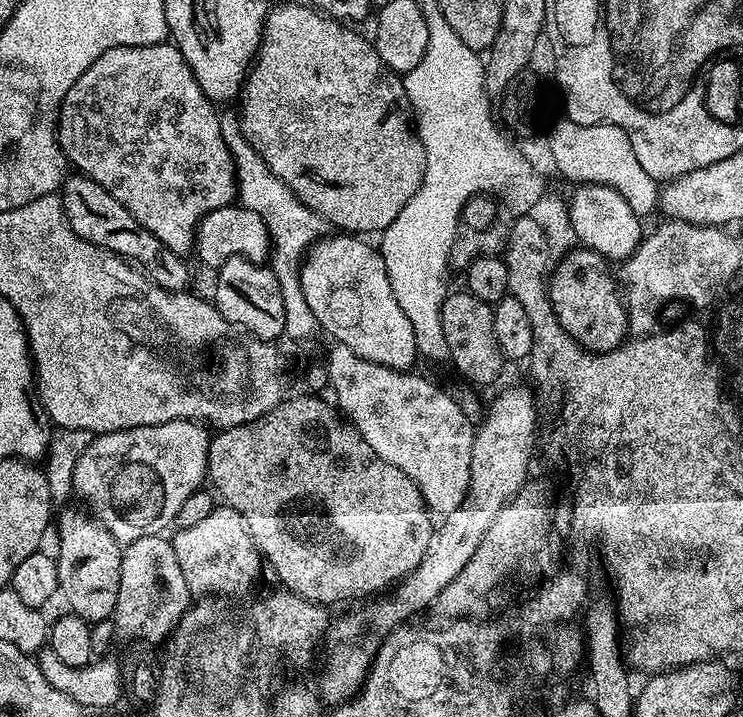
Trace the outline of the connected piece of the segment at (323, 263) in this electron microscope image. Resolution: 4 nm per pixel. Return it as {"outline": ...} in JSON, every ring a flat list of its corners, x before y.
{"outline":[[328,234,308,248,299,269,303,297,319,327,324,332,328,331,336,344,354,350,354,354,363,360,381,364,393,372,402,372,411,369,411,364,418,360,414,326,410,326,410,320,402,314,402,306,398,306,398,298,394,298,394,290,386,274,386,262,379,251,364,240,367,239,356,234]]}

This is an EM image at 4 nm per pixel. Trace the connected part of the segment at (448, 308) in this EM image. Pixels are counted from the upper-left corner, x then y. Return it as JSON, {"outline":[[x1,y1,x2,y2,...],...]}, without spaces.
{"outline":[[467,290,449,291,442,301,442,334,446,334,446,346,450,346,448,360,472,384,492,384,506,367,498,338,494,338,492,309,493,305,474,298]]}

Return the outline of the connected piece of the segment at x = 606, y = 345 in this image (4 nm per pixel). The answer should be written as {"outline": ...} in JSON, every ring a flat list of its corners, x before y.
{"outline":[[576,246,560,260,560,265,551,269,547,277,548,301,562,330,575,344,589,353,610,351,626,340,628,309,625,297,616,289,617,277,610,269,609,261,594,250]]}

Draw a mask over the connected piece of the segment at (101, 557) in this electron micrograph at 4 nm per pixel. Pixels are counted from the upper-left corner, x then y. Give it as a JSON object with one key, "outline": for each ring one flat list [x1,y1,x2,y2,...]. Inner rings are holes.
{"outline":[[65,507,54,524,54,536,56,532,60,539,54,549,58,566,58,592,61,597,64,595,68,603,67,611,71,615,94,625,116,616,122,545,83,507,72,507]]}

